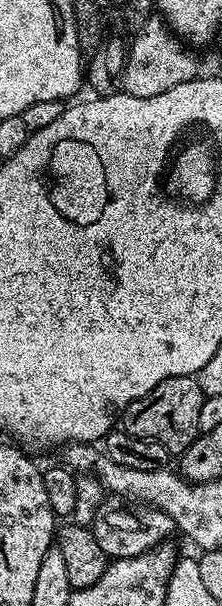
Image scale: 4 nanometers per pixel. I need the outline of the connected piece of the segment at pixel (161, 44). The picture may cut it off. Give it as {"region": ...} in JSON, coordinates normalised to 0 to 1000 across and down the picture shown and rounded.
{"region":[[[685,28],[671,35],[653,35],[653,43],[631,51],[604,53],[572,79],[550,149],[622,163],[707,160],[707,153],[761,153],[779,140],[815,140],[883,129],[901,122],[896,104],[878,99],[874,87],[838,81],[860,83],[829,76],[806,59],[752,43],[748,31]]]}

